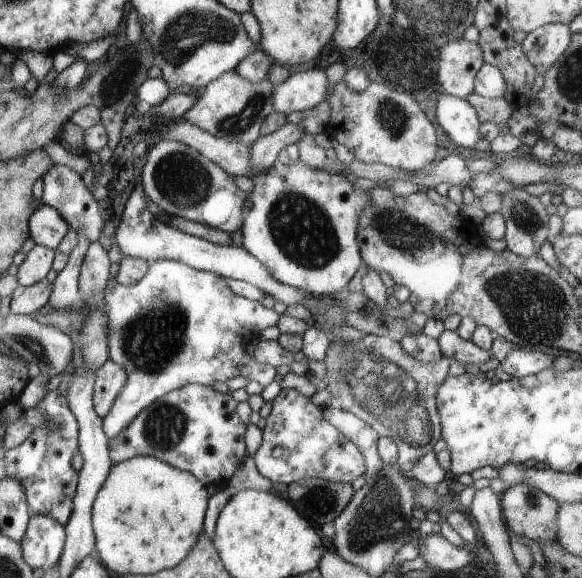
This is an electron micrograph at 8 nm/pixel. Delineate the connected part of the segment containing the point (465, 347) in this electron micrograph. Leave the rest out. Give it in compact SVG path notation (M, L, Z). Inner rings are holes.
M445 330L437 341L444 356L464 364L486 363L493 357L490 350L481 349L471 340L463 339L456 331Z

